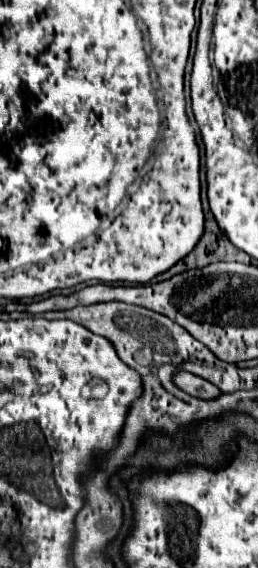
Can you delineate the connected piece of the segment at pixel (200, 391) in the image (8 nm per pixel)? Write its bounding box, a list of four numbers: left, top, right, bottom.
[174,371,222,399]

